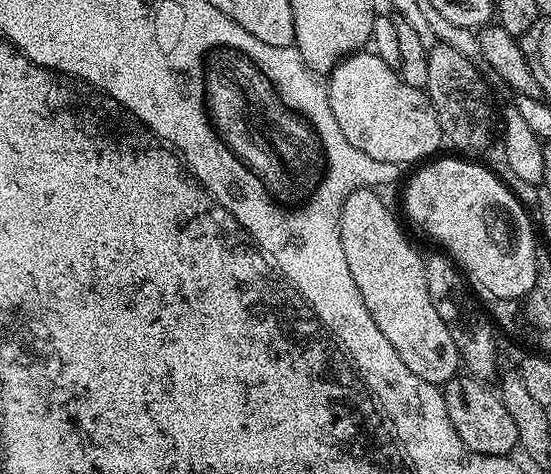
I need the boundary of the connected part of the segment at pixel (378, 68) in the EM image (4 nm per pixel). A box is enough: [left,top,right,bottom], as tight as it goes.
[328,50,444,166]

